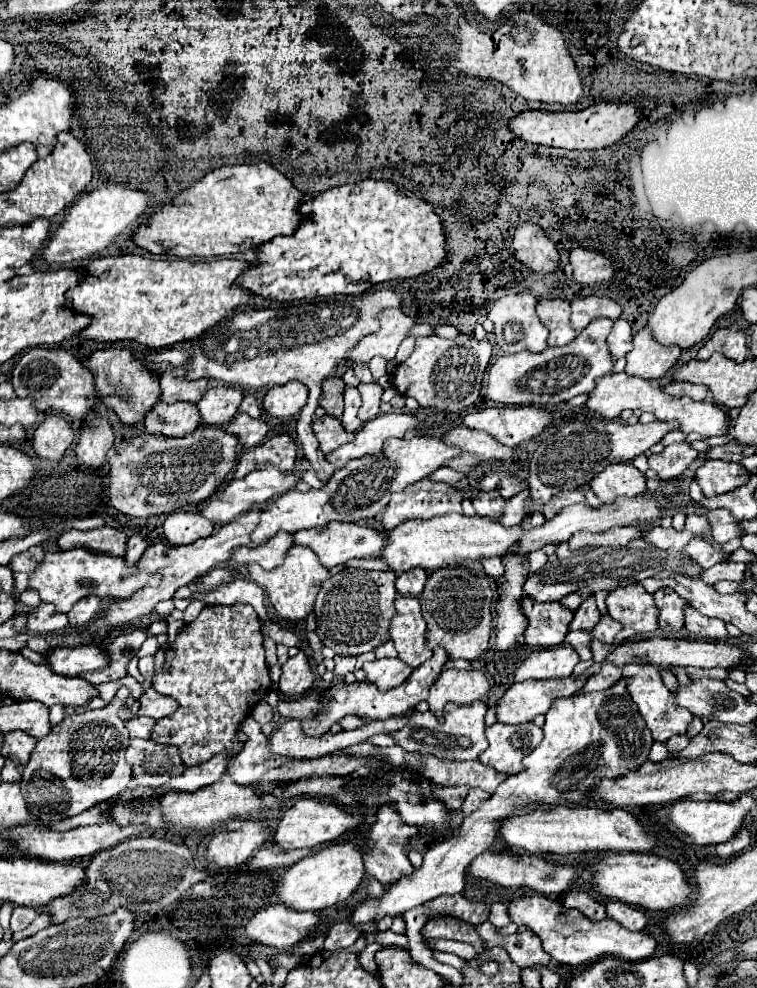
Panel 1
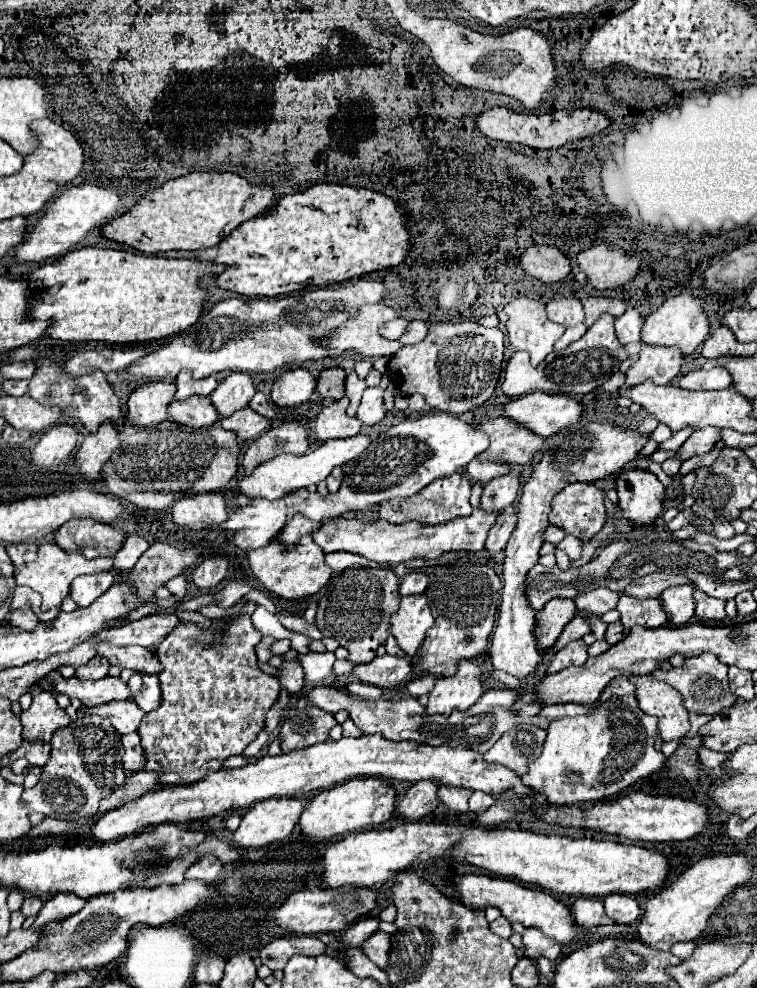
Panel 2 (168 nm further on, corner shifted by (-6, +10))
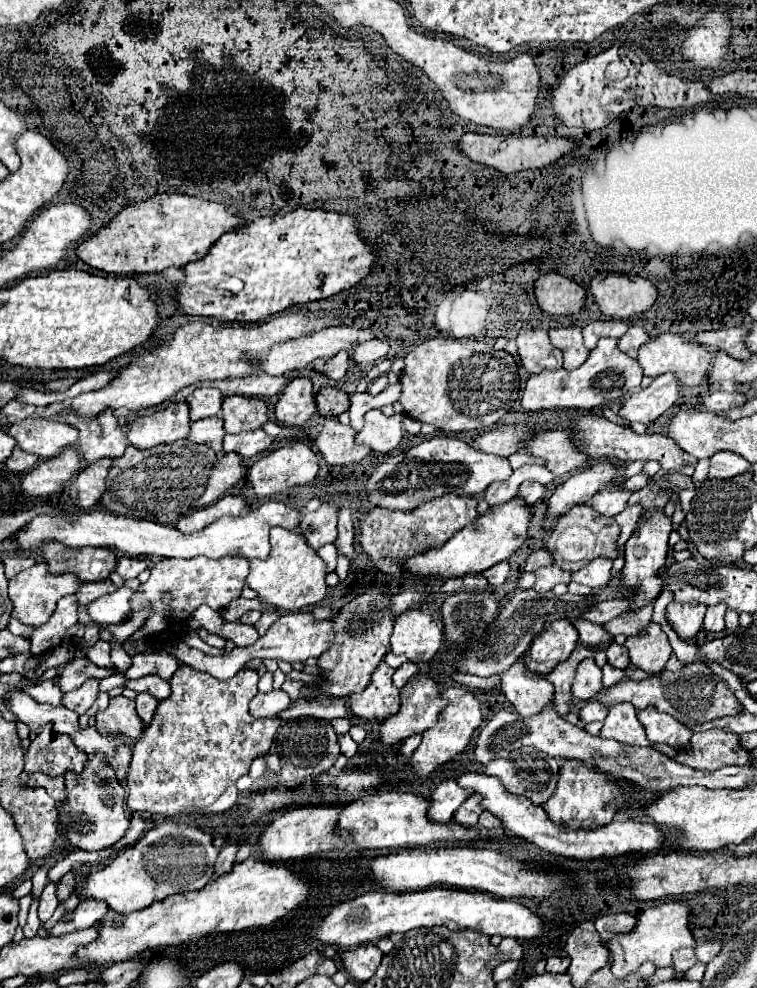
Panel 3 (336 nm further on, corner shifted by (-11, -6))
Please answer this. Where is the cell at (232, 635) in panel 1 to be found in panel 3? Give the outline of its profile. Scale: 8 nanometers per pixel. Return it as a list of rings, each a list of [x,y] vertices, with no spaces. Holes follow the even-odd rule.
[[[180,666],[170,678],[172,694],[158,704],[158,710],[132,748],[128,770],[128,806],[132,812],[148,812],[162,816],[180,816],[210,806],[232,782],[248,774],[254,758],[264,756],[280,726],[278,718],[254,718],[248,714],[248,702],[258,694],[256,670],[240,670],[234,678],[222,682],[206,672]]]

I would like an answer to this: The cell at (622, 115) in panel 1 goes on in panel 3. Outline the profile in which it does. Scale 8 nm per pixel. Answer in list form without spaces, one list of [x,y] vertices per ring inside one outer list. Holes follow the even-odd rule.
[[[466,132],[456,144],[456,148],[468,160],[494,168],[502,174],[514,174],[514,172],[528,170],[528,168],[544,168],[550,162],[558,160],[560,156],[568,154],[574,146],[576,146],[576,142],[568,140],[568,138],[538,138],[538,136],[514,136],[514,134],[488,136],[488,134],[474,134],[474,132]]]

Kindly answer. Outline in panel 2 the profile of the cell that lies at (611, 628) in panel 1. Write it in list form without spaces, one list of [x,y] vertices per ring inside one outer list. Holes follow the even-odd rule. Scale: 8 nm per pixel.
[[[613,622],[607,626],[607,632],[605,632],[605,640],[609,644],[617,644],[619,640],[623,638],[623,626],[619,622]]]

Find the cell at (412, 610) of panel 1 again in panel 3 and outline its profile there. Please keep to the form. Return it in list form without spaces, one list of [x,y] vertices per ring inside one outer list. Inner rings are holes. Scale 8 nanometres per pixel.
[[[408,610],[394,622],[390,648],[394,654],[408,656],[410,662],[426,664],[440,650],[442,642],[444,632],[430,614],[422,610]]]

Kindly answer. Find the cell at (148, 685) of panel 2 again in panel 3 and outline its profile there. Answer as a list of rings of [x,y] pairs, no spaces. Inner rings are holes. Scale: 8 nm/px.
[[[148,692],[138,694],[138,698],[136,698],[136,710],[138,710],[138,716],[142,718],[144,724],[150,724],[152,716],[156,712],[156,706],[158,706],[158,700],[152,694],[148,694]]]

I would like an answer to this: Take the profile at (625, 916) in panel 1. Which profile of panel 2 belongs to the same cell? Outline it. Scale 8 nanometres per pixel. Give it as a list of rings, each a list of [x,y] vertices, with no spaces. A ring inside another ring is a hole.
[[[611,894],[603,900],[607,916],[617,924],[635,924],[641,916],[641,908],[635,898],[627,894]]]

